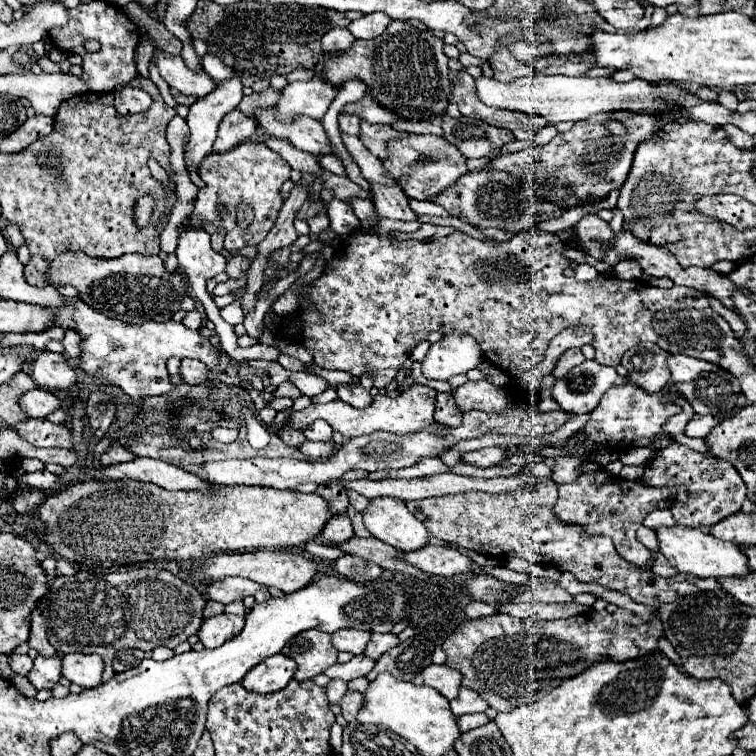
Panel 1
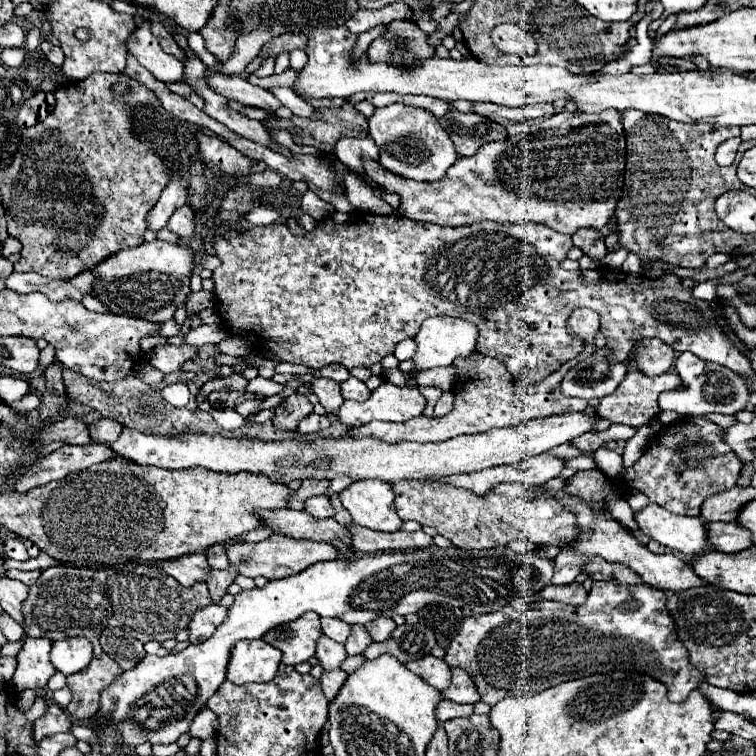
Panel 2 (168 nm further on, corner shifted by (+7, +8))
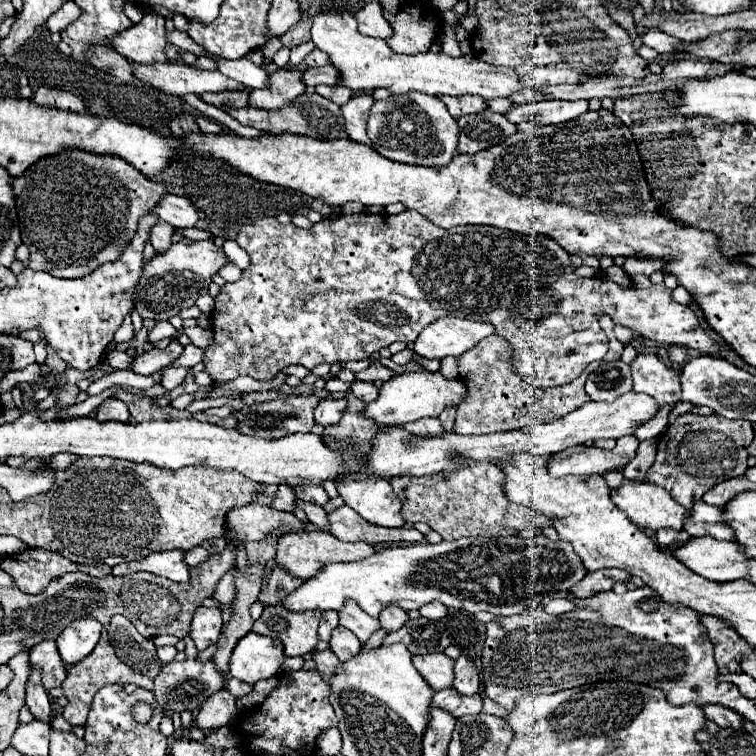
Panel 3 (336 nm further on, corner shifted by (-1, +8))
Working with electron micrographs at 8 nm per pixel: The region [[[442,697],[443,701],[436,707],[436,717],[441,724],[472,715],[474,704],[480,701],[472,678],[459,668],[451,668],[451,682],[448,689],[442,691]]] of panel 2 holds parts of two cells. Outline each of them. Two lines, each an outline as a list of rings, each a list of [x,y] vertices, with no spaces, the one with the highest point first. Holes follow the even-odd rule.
[[[451,668],[451,682],[448,689],[442,691],[443,700],[459,704],[475,704],[480,701],[478,690],[462,669]]]
[[[443,700],[436,707],[436,717],[443,724],[456,718],[465,718],[473,714],[474,704],[459,704]]]

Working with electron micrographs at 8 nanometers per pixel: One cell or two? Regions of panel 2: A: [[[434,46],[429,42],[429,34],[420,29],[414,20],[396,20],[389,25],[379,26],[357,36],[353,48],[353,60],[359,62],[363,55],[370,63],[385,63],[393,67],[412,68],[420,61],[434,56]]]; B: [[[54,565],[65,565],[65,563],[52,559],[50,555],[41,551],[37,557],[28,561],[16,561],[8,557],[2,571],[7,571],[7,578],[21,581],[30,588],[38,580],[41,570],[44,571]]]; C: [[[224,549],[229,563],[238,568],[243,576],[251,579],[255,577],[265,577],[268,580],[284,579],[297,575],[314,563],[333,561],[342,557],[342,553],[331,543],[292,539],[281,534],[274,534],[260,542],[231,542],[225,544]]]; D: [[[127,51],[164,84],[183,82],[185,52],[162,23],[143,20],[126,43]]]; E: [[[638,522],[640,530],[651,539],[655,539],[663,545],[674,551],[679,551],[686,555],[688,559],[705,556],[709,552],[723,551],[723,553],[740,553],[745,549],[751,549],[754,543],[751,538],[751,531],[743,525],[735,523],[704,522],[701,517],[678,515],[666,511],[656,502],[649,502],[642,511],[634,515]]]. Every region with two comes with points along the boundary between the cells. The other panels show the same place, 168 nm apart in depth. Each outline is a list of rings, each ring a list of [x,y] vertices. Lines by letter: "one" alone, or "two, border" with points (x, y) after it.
A: two, border (385, 25), (383, 33), (367, 47), (365, 54)
B: two, border (40, 570), (11, 568), (7, 572)
C: one
D: two, border (151, 22), (149, 30), (155, 36), (160, 46), (166, 52), (174, 54), (182, 60)
E: two, border (706, 522), (707, 535), (714, 544), (715, 550)

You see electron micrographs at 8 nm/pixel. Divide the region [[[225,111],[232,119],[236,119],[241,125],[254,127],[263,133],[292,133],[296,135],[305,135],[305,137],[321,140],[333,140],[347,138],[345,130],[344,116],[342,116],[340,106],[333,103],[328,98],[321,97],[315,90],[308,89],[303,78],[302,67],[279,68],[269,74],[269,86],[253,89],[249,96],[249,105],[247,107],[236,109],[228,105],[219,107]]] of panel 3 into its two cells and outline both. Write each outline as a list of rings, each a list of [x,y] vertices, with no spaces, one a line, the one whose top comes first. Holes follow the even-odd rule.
[[[302,67],[279,68],[269,74],[269,86],[250,92],[249,104],[259,109],[280,109],[307,89]]]
[[[307,89],[299,97],[296,97],[295,101],[280,109],[259,109],[259,107],[250,104],[241,109],[229,107],[228,105],[222,105],[219,108],[225,111],[232,119],[236,119],[241,125],[254,127],[263,133],[292,133],[321,140],[347,138],[344,116],[342,116],[340,106],[328,98],[321,97],[313,89]]]

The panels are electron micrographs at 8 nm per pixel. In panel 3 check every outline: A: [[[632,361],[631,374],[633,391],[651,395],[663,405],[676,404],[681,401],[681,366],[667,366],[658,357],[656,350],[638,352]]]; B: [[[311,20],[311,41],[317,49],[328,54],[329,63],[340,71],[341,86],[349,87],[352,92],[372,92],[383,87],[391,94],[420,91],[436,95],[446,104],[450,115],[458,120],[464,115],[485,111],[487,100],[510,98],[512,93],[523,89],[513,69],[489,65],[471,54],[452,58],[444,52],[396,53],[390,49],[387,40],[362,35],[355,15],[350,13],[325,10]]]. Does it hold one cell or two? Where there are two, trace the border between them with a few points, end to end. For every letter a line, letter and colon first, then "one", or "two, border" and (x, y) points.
A: one
B: two, border (438, 97), (441, 95), (457, 96), (469, 93), (480, 95), (487, 99)

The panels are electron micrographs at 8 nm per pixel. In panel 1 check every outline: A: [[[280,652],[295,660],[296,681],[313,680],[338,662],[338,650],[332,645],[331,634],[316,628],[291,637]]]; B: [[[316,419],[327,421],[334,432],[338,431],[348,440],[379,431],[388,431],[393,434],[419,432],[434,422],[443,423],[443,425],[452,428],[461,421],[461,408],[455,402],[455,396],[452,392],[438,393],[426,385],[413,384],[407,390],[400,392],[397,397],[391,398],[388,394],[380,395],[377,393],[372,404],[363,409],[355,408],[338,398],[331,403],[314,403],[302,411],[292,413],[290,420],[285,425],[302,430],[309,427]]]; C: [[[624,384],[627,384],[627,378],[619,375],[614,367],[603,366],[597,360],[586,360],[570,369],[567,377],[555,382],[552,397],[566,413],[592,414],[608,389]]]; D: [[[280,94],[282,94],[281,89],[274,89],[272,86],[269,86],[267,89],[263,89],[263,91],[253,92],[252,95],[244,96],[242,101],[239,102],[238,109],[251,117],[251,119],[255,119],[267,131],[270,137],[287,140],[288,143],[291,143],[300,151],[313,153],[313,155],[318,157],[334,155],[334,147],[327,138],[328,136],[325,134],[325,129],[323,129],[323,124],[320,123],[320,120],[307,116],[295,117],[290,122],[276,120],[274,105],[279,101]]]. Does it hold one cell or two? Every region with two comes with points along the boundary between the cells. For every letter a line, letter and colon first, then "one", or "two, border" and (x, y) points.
A: one
B: two, border (437, 391), (433, 412), (435, 421)
C: one
D: two, border (273, 106), (257, 107), (252, 112), (255, 118)

